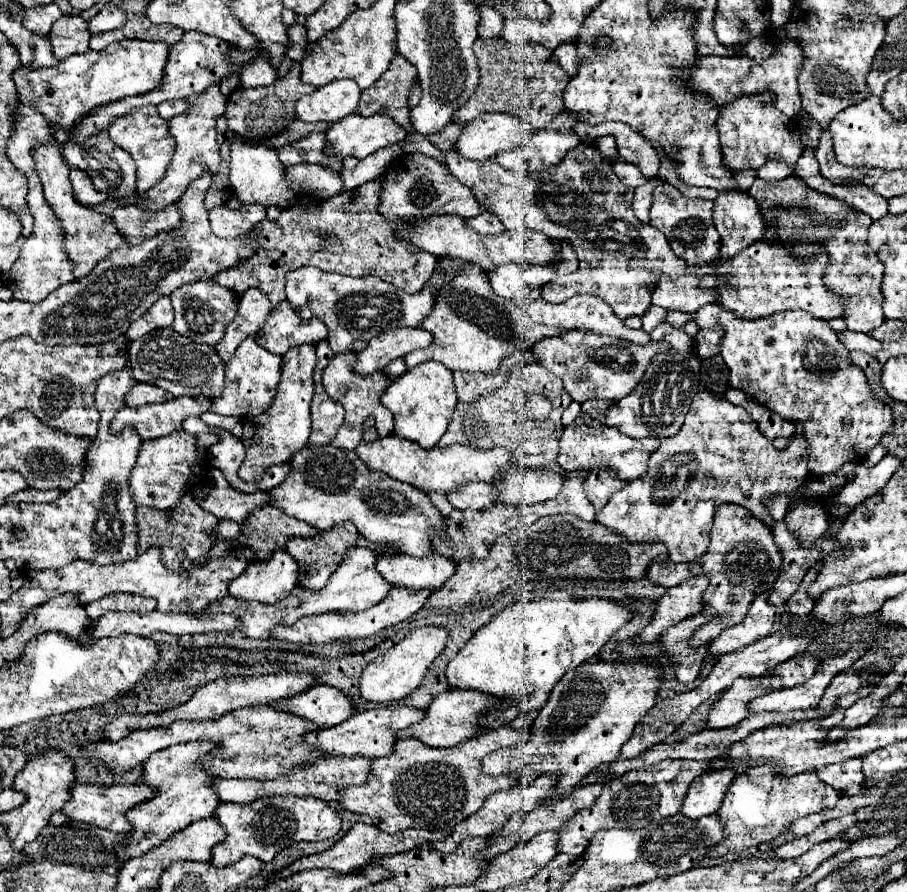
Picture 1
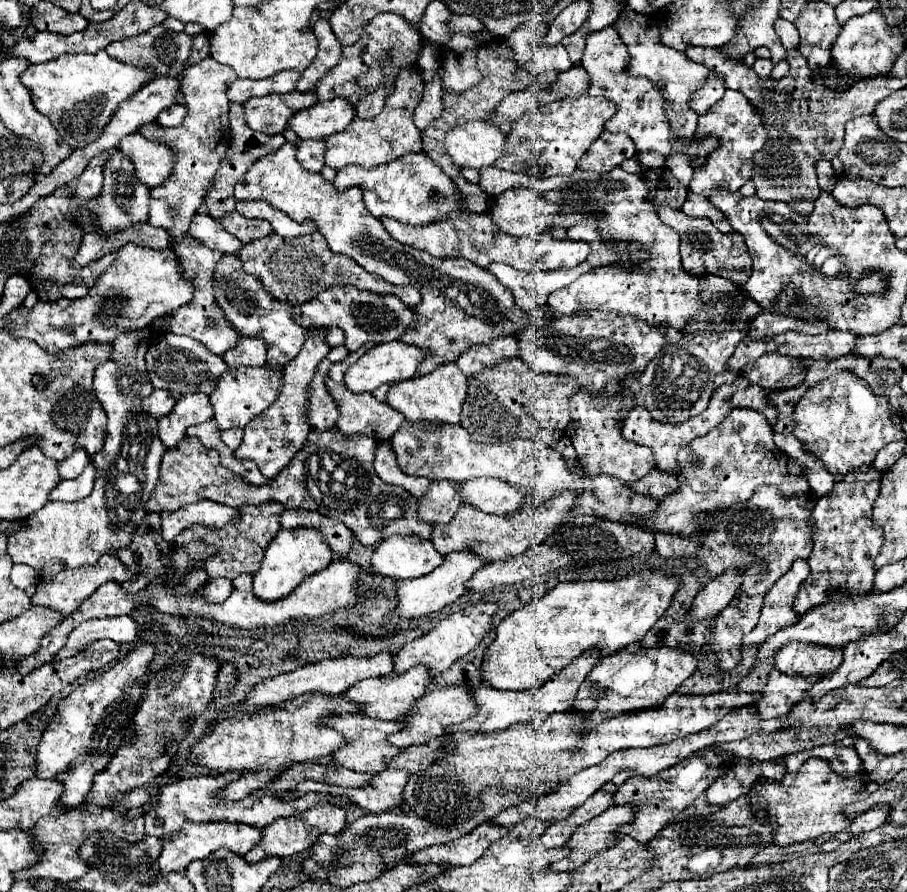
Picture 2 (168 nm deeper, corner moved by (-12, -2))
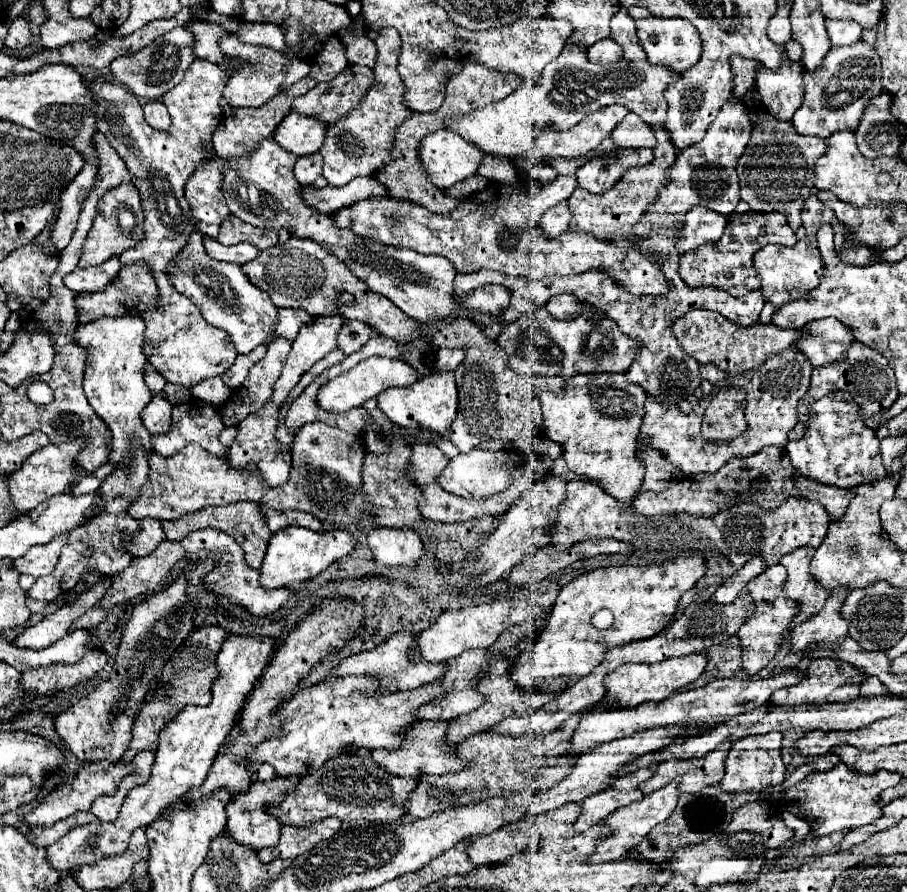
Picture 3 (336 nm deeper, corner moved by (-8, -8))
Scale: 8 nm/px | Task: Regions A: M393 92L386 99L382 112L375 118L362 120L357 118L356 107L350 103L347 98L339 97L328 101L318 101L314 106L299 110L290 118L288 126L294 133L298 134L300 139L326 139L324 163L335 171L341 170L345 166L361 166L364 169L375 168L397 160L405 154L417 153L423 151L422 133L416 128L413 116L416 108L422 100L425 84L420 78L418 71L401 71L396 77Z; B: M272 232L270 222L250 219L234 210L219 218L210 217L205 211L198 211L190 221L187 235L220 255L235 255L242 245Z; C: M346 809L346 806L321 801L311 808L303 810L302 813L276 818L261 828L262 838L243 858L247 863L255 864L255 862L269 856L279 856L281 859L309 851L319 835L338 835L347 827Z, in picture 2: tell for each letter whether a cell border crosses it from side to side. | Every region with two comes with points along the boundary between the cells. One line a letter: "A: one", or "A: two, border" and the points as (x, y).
A: two, border (356, 116), (346, 127), (332, 133), (326, 139)
B: two, border (218, 218), (218, 221), (242, 244)
C: one

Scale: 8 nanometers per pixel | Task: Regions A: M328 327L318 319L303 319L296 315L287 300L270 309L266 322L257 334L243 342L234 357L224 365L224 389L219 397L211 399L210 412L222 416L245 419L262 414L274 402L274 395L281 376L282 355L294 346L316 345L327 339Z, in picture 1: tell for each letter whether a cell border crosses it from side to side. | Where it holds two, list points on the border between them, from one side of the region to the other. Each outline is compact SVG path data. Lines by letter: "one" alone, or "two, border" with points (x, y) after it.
A: two, border (255, 335), (255, 341), (260, 346), (267, 351), (278, 353), (281, 356)

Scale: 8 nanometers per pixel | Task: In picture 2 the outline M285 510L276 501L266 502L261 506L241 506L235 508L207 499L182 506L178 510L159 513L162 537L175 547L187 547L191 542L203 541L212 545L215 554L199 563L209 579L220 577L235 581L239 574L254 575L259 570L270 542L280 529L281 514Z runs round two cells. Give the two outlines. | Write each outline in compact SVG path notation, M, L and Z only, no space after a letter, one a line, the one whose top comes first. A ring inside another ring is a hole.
M204 499L182 506L178 510L159 513L159 515L162 537L167 542L174 544L174 540L183 530L187 530L191 526L202 526L202 528L210 530L223 528L226 524L239 518L240 510Z
M270 501L261 504L261 506L241 506L239 510L239 518L234 519L223 528L210 530L209 528L202 528L202 526L191 526L178 534L174 540L175 547L187 547L189 543L197 541L212 545L215 554L199 563L200 568L206 572L209 579L223 577L234 582L239 574L254 575L260 568L270 542L282 529L280 518L285 508L279 502Z

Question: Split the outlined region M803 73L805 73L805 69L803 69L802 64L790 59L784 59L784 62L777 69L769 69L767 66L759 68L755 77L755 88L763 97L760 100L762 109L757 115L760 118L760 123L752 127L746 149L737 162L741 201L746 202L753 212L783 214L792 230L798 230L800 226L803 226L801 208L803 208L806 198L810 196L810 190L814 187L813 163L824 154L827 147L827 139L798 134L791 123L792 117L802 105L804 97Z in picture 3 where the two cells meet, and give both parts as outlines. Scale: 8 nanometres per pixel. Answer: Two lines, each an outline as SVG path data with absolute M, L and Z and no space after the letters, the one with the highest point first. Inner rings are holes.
M784 59L777 69L761 66L755 77L755 88L761 94L760 107L779 120L791 121L804 97L803 73L799 62Z
M763 108L757 116L760 118L760 123L752 127L746 149L737 162L741 201L746 202L753 212L783 214L786 216L790 228L798 230L800 226L803 226L801 208L803 208L806 198L810 196L810 190L814 187L813 163L826 151L827 139L798 134L791 121L779 120L769 110Z

